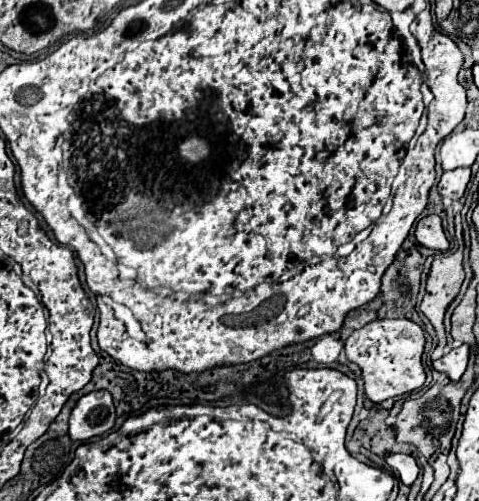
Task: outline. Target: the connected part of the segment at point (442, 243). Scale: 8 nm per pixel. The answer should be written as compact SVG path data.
M426 215L418 221L416 225L416 239L420 245L436 251L446 251L448 249L448 239L442 229L442 219L440 215Z

